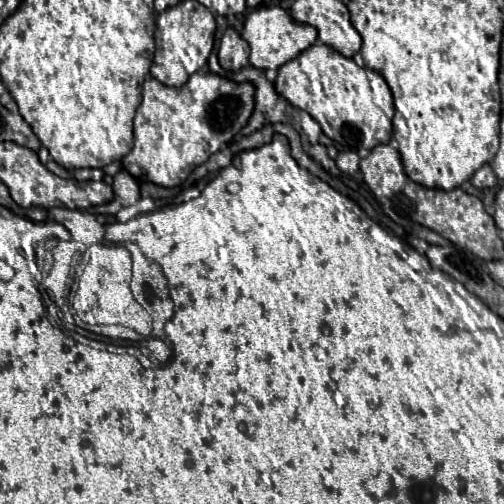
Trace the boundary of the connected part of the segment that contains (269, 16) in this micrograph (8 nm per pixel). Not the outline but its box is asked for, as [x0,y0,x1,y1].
[240,7,318,69]

